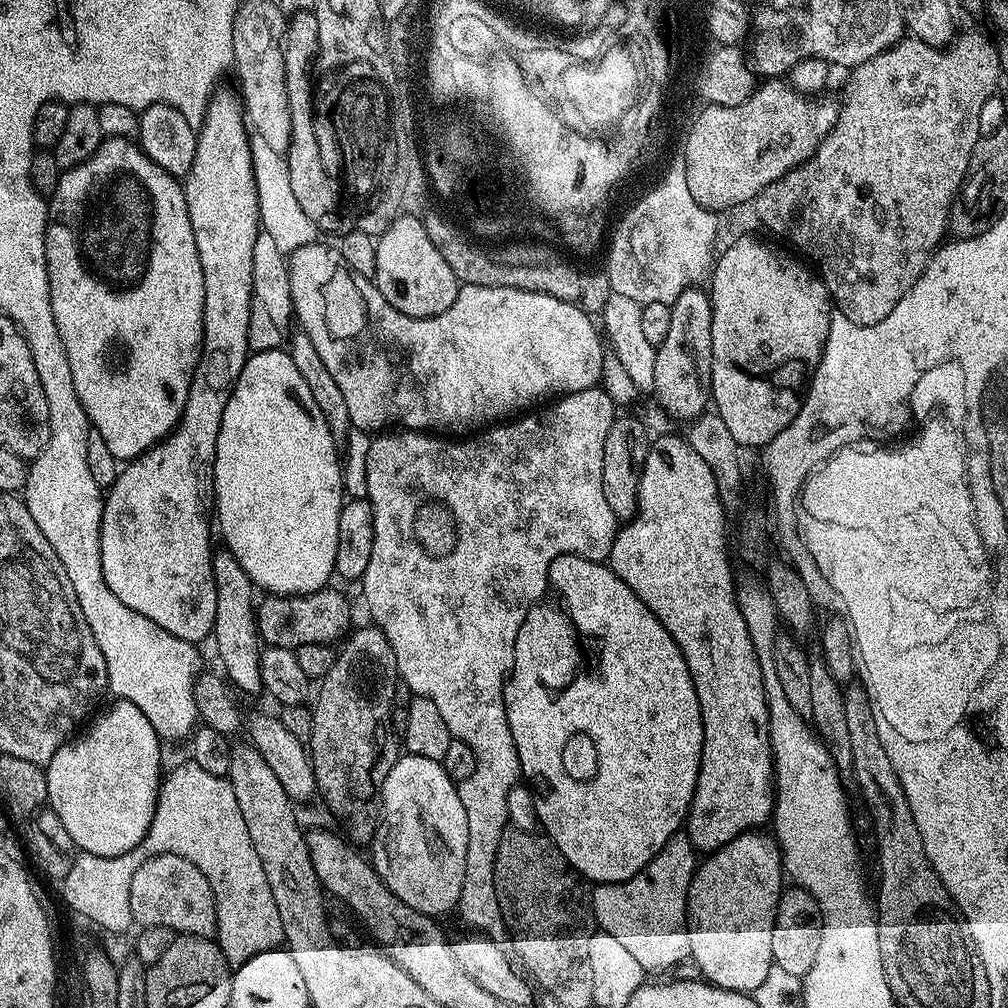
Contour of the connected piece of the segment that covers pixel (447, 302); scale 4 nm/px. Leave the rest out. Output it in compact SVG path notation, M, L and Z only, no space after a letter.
M409 214L397 218L385 233L382 233L376 240L377 250L377 270L374 283L380 289L385 298L402 314L413 316L414 318L426 318L427 316L440 316L454 302L460 294L462 281L454 274L450 268L450 262L442 256L436 243L432 240L432 235L428 233L427 223L423 219L419 220L416 214Z

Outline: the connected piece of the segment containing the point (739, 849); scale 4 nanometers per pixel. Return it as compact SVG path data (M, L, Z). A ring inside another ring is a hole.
M753 830L743 832L738 838L734 838L728 844L723 844L721 848L715 849L708 861L701 863L696 870L696 877L692 880L692 890L688 894L688 910L690 913L690 927L692 930L692 955L691 959L696 960L696 964L701 968L703 977L716 984L719 988L734 990L735 992L747 992L755 994L764 982L772 978L772 968L776 964L775 958L775 938L776 938L776 920L779 914L780 899L786 889L786 863L782 855L781 845L778 843L775 835L769 834L764 830Z

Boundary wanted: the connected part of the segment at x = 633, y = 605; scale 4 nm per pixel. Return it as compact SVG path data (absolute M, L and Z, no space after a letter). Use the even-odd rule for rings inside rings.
M560 556L550 566L548 578L551 587L556 587L557 594L564 599L561 600L562 607L570 610L570 620L561 618L557 614L556 608L552 606L550 608L534 606L528 612L519 634L516 635L516 658L510 673L510 683L507 685L505 693L505 697L511 700L512 704L508 709L510 730L514 734L521 773L526 777L526 780L528 776L527 783L531 787L532 795L536 797L536 815L548 839L555 844L557 850L568 859L571 868L575 868L585 881L596 886L621 884L643 871L659 855L660 851L671 843L672 837L685 827L688 812L692 809L692 799L696 794L696 783L700 778L700 763L704 758L702 710L688 663L684 661L680 647L676 645L671 634L660 624L660 619L640 601L634 590L630 590L626 586L626 582L622 582L620 575L613 572L607 563L588 560L584 556ZM574 628L582 630L582 634L590 634L590 638L600 640L600 644L604 644L604 656L600 656L600 660L604 660L604 664L608 664L608 668L604 668L604 672L600 672L600 676L612 676L612 672L620 672L620 676L634 676L636 688L628 688L628 680L614 682L614 678L606 680L608 686L604 686L602 678L600 678L600 684L584 684L584 672L582 665L580 665L582 654L578 654L576 642L574 642ZM624 686L628 688L628 700L636 700L636 704L628 704L628 708L632 708L632 716L628 716L628 724L584 724L584 712L576 712L576 708L584 708L584 700L602 700L602 698L614 694L612 690L622 690Z

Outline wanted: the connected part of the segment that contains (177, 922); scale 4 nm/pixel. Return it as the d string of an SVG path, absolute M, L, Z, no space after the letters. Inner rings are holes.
M155 856L134 874L130 886L132 919L144 928L168 927L176 934L216 935L216 896L210 882L185 857Z

